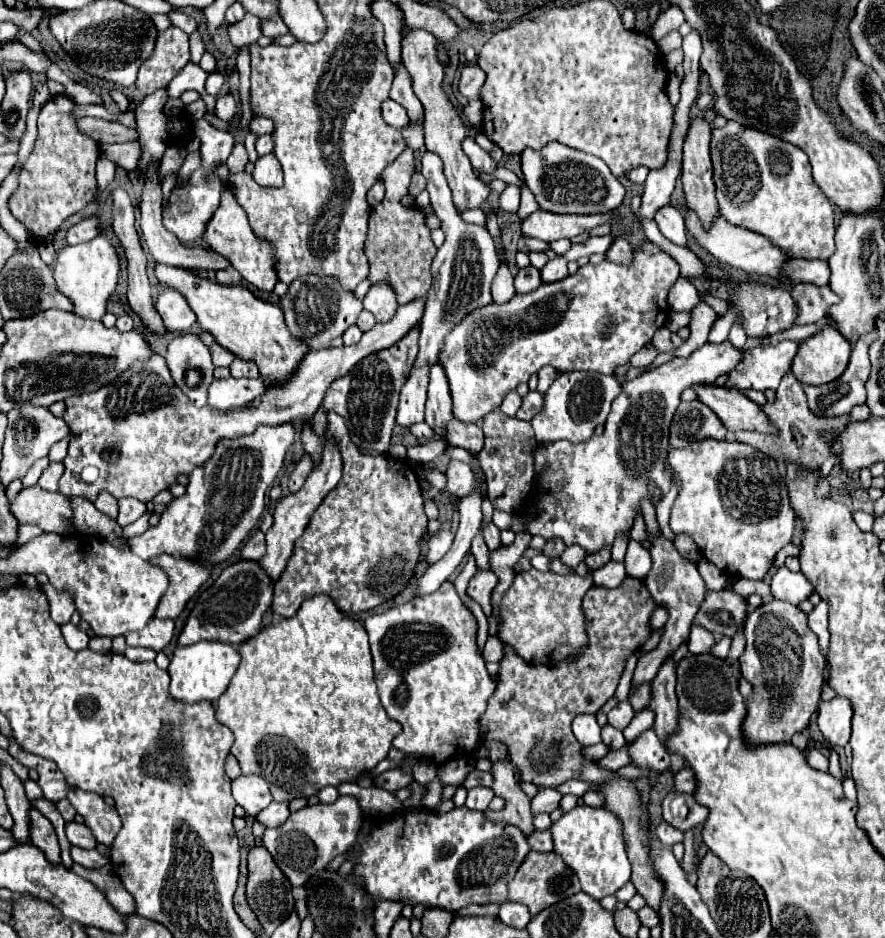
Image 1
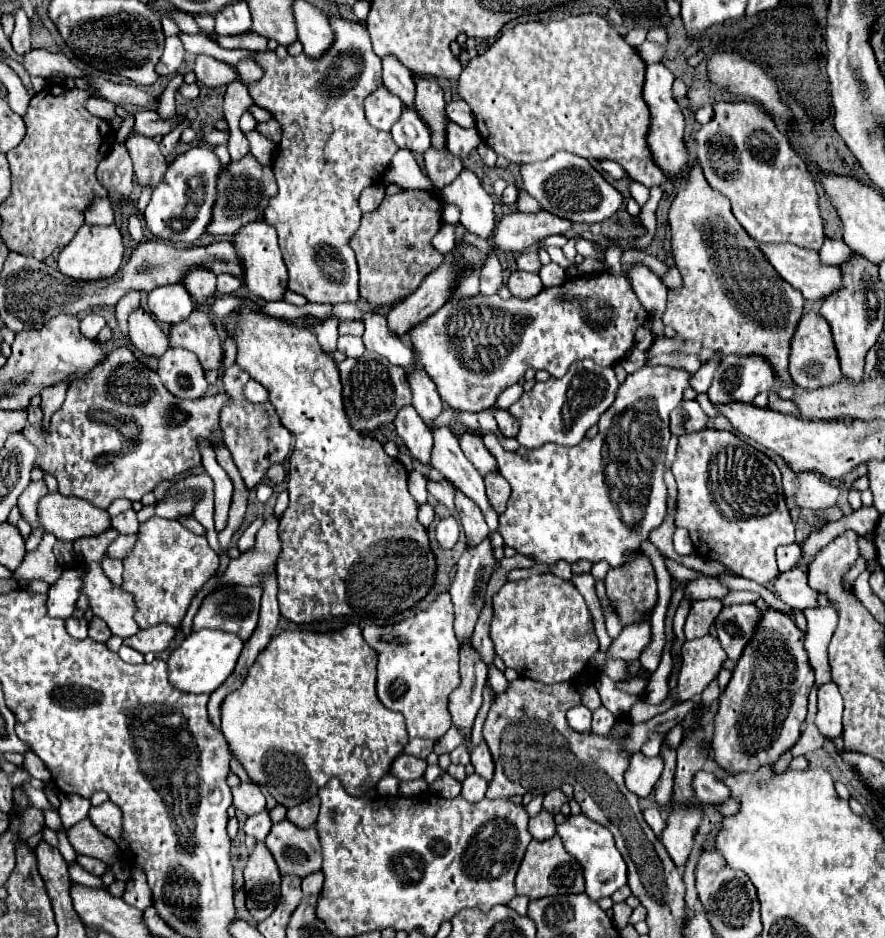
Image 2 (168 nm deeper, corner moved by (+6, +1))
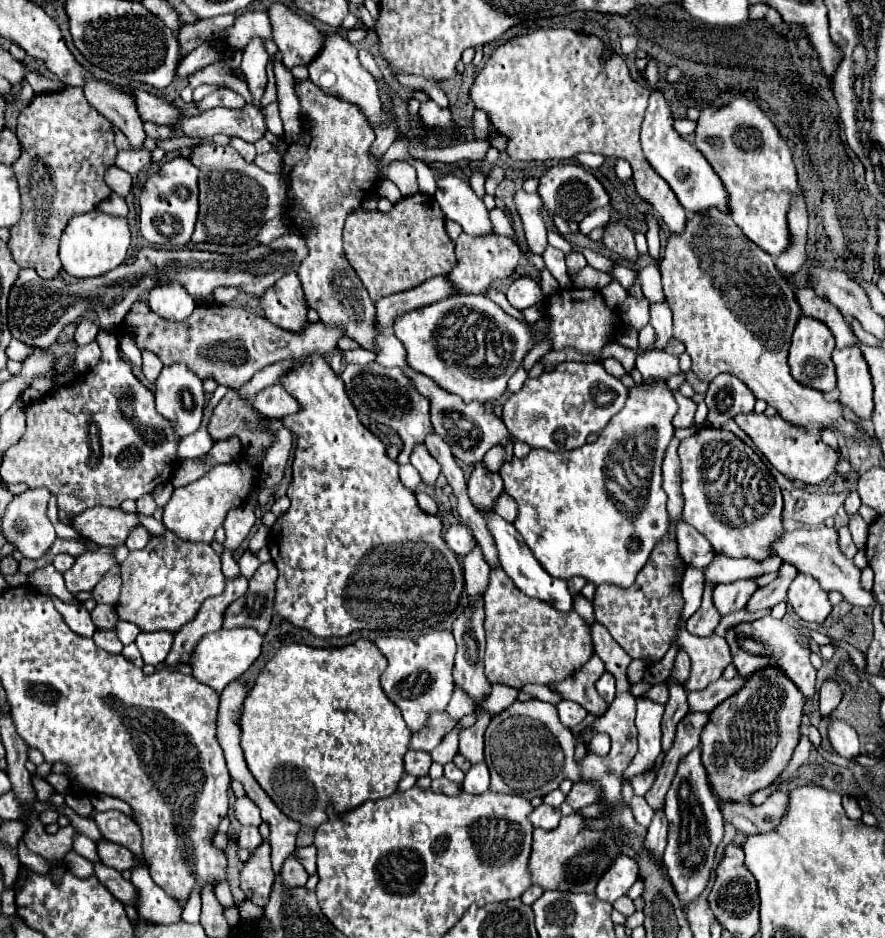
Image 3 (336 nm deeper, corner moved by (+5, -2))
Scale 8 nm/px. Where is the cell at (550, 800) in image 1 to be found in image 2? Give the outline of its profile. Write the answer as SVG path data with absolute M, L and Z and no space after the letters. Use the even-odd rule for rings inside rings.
M553 789L553 791L549 791L549 793L545 795L543 809L551 811L551 813L559 813L561 805L565 805L565 803L569 803L569 797L567 797L563 791L559 791L559 789Z

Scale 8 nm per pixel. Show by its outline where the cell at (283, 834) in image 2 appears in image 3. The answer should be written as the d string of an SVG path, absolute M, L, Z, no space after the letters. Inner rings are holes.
M304 846L304 848L296 848L292 852L292 856L296 856L300 860L300 864L304 866L304 870L308 874L316 874L316 848L314 846Z

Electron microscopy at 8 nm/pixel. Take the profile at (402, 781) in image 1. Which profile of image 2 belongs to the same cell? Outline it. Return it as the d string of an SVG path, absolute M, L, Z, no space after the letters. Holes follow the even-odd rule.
M399 755L391 765L391 775L395 775L401 781L411 781L411 779L423 777L425 767L427 767L425 759L419 759L413 755Z

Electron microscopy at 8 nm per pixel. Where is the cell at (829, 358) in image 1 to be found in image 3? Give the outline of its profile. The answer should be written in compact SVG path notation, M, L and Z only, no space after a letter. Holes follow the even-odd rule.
M802 316L794 328L790 356L788 356L788 366L790 366L794 380L808 388L820 390L820 392L832 392L836 388L836 370L834 370L834 362L830 358L832 350L834 350L834 336L832 336L830 328L816 318Z

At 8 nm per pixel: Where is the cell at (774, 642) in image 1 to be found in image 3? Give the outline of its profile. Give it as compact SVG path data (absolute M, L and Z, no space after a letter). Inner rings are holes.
M766 666L750 674L736 694L710 712L710 722L702 732L702 764L718 798L744 802L782 774L800 740L804 704L804 694L784 670Z

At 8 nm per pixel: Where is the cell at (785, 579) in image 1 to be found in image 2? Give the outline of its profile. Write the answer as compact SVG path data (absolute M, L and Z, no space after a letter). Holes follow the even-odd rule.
M795 567L779 575L775 579L775 593L781 601L799 611L807 607L817 607L817 591L809 587L807 571L801 567Z

